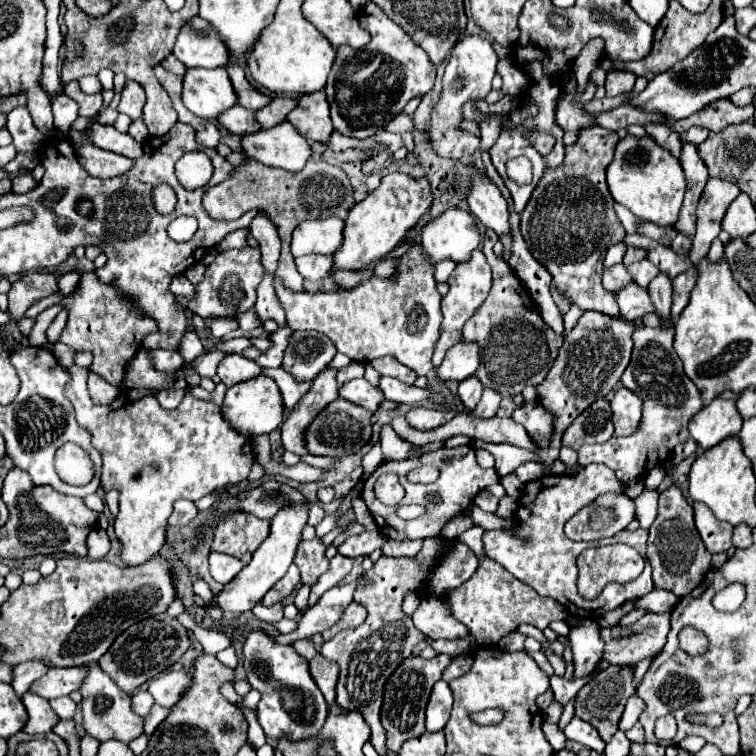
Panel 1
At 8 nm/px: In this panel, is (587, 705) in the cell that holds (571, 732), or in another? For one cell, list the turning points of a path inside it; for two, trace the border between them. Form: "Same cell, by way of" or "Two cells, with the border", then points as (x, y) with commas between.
Two cells, with the border (575, 716), (595, 727), (600, 737), (607, 744)

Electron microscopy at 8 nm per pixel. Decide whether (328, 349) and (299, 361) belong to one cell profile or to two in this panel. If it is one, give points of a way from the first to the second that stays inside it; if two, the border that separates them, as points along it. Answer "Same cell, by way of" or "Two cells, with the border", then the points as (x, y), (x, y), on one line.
Same cell, by way of (316, 350)

